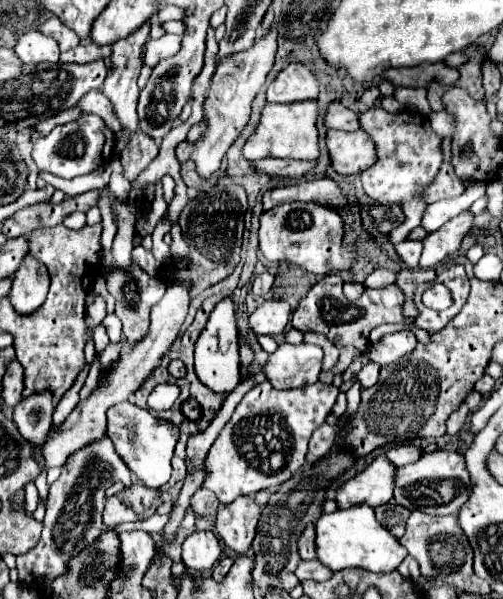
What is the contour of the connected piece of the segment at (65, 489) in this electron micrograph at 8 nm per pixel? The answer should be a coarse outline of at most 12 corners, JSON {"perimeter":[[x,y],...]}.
{"perimeter":[[109,437],[69,457],[49,489],[23,581],[53,581],[101,535],[105,489],[131,481]]}

